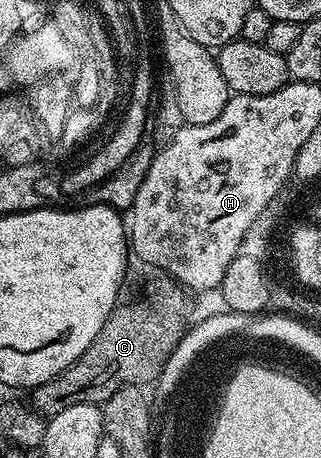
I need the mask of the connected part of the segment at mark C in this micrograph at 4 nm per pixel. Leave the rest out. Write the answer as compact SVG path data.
M159 277L156 283L148 285L143 299L116 306L105 325L101 325L101 333L93 337L93 345L89 345L89 349L85 349L85 353L81 353L73 365L57 373L57 377L30 388L30 406L40 415L50 417L61 413L61 409L69 409L69 405L101 405L107 399L108 392L95 391L98 387L114 389L134 383L154 384L163 366L169 361L170 354L177 349L178 343L188 331L187 298L188 292L174 279Z

